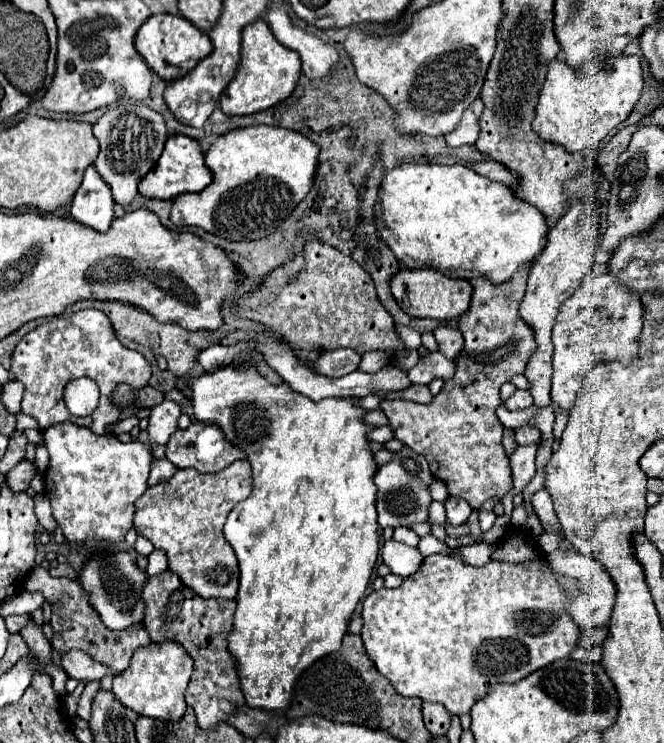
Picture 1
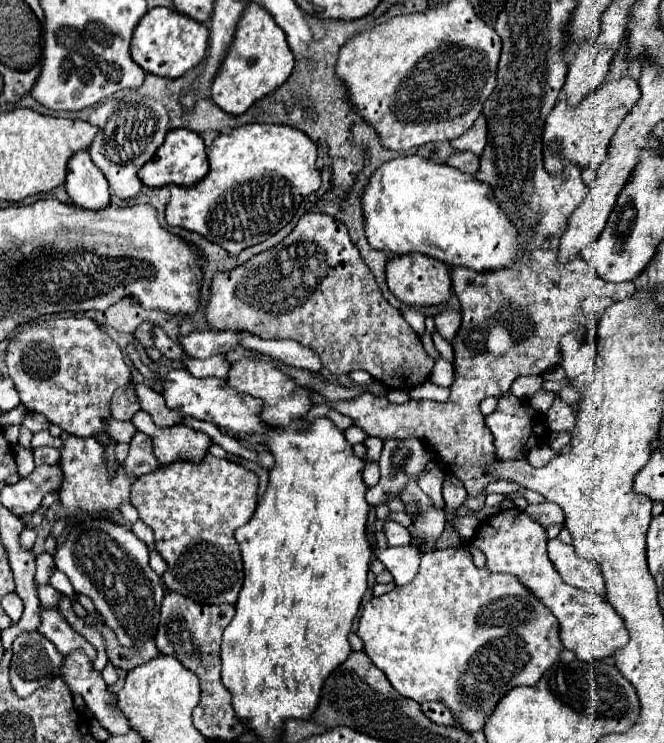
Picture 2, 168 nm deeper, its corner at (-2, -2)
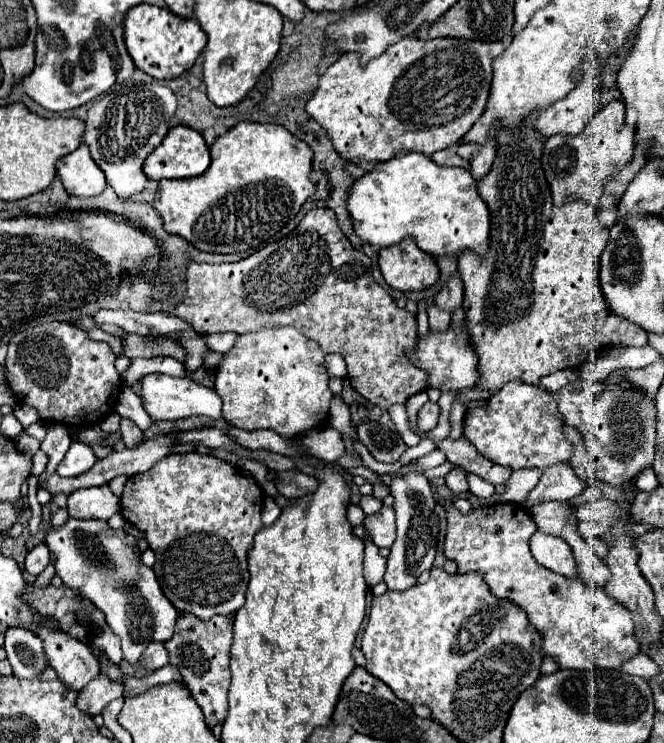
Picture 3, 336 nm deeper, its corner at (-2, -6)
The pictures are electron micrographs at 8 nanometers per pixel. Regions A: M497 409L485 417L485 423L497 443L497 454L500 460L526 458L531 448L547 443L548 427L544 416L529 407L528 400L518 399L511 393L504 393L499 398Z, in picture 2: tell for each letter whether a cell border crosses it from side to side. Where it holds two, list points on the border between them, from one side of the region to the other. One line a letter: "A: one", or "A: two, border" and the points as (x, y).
A: one

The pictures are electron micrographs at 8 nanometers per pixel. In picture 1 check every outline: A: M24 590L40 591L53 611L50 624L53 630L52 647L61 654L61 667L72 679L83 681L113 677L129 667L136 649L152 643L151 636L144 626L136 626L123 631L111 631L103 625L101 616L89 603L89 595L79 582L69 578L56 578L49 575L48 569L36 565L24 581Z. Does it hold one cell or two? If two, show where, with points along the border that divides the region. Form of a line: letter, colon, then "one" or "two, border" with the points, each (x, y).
A: two, border (61, 654), (70, 648), (85, 650), (115, 672)

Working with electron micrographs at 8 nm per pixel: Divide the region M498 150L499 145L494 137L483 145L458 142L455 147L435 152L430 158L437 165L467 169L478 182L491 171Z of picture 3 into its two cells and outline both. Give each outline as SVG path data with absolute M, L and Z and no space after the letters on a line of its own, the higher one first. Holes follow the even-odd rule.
M496 138L487 141L487 144L461 143L455 146L457 153L470 163L470 173L478 182L491 171L492 165L498 154L499 145Z
M454 146L447 148L447 150L435 152L433 155L430 155L430 158L437 165L470 169L470 163L459 156Z

